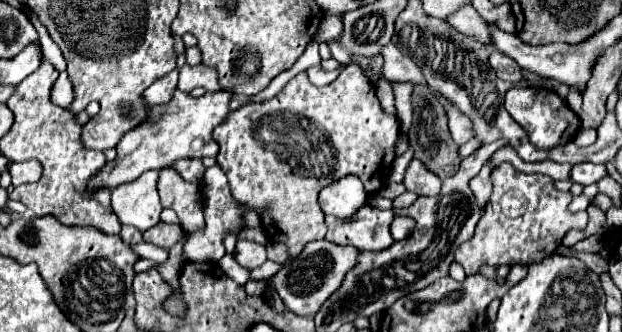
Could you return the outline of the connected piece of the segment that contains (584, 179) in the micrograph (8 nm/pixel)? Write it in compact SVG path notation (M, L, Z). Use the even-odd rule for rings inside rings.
M581 162L571 168L571 180L579 182L583 186L595 184L605 176L605 166L603 164L593 164L593 162Z

